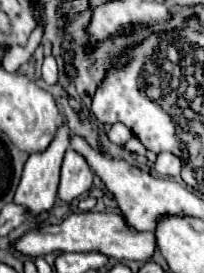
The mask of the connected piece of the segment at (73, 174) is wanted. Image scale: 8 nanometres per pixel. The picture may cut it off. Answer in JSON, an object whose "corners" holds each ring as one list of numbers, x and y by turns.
{"corners":[[69,149,61,165,61,183,59,183,57,197,65,203,71,203,79,195,87,193,91,189,91,183,93,183,93,177,91,177,89,165,79,153]]}

